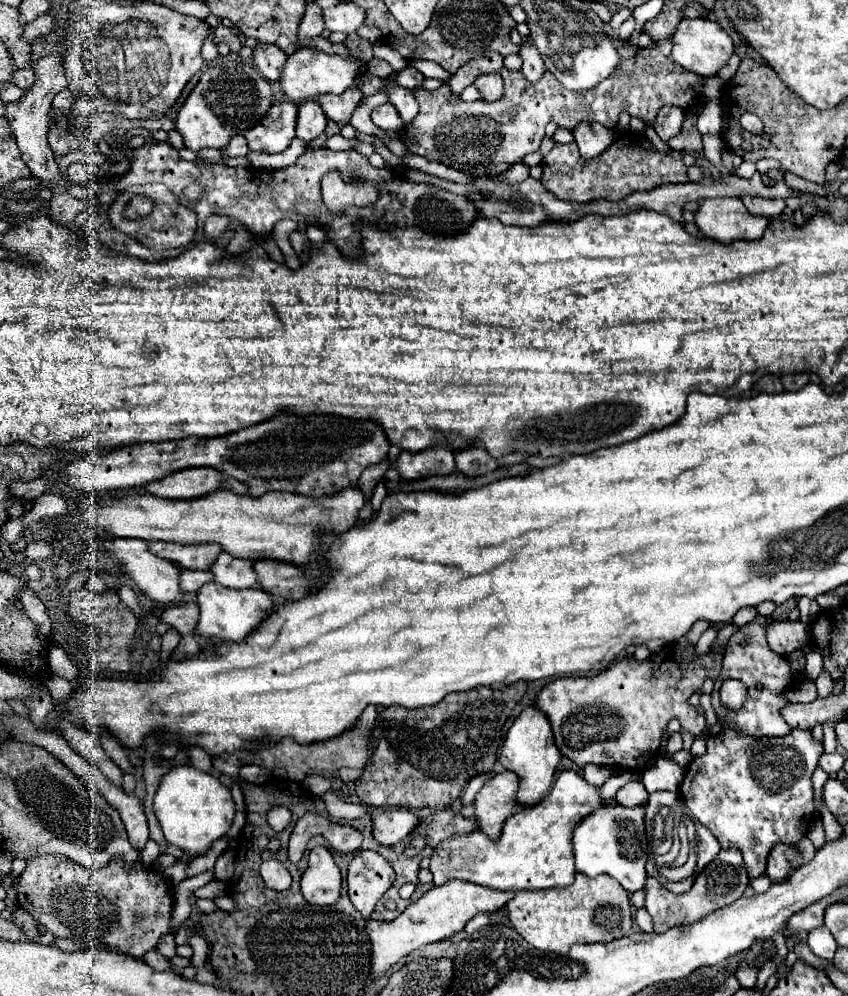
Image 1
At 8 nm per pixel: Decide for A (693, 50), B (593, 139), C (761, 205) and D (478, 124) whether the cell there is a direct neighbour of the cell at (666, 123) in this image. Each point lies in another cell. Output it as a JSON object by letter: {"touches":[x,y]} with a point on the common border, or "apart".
{"A":"apart","B":"apart","C":"apart","D":{"touches":[670,105]}}

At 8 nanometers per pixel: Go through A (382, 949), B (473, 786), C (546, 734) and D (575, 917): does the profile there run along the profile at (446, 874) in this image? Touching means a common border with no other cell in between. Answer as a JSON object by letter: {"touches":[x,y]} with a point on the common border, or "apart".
{"A":{"touches":[474,883]},"B":"apart","C":{"touches":[546,794]},"D":{"touches":[548,888]}}

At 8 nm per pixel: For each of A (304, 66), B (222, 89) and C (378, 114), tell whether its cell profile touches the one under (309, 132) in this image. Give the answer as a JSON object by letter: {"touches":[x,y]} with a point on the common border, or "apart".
{"A":{"touches":[307,99]},"B":"apart","C":"apart"}

